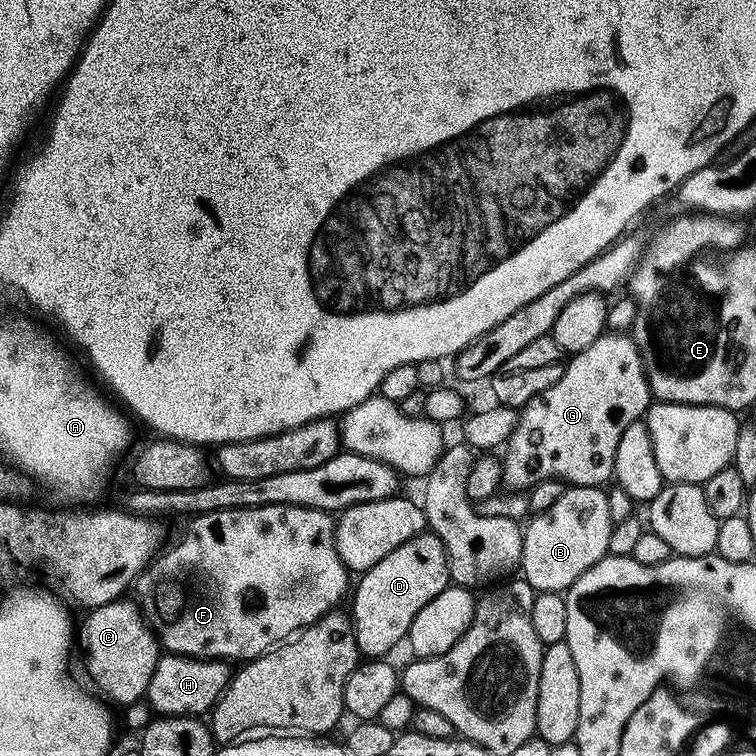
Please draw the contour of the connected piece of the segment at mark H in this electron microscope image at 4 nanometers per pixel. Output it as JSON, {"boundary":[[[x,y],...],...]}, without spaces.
{"boundary":[[[175,654],[161,655],[154,670],[154,678],[150,678],[147,703],[155,711],[157,708],[157,713],[166,716],[190,716],[207,713],[216,707],[216,701],[223,696],[225,688],[228,687],[230,681],[228,668],[229,665],[223,660],[206,660]]]}

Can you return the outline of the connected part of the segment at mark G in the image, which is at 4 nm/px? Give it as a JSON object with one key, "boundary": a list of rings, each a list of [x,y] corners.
{"boundary":[[[628,334],[599,336],[586,350],[565,363],[562,378],[519,409],[516,425],[502,448],[503,487],[530,490],[543,480],[562,480],[577,488],[598,488],[613,479],[614,454],[626,426],[641,419],[653,403],[644,361],[635,340]]]}

